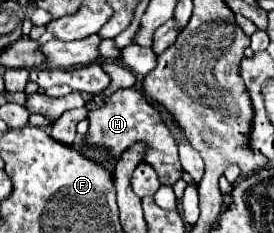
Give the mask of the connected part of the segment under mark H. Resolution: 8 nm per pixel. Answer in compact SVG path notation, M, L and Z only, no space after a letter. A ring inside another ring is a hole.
M130 87L130 89L118 89L114 91L106 105L100 107L98 111L92 111L88 115L90 119L90 131L88 137L84 139L84 143L100 149L106 147L110 151L110 155L116 159L122 151L126 151L132 143L146 143L146 163L150 163L162 185L174 185L180 179L182 167L180 167L180 159L178 159L178 145L170 133L170 129L162 123L160 113L144 99L142 91Z

